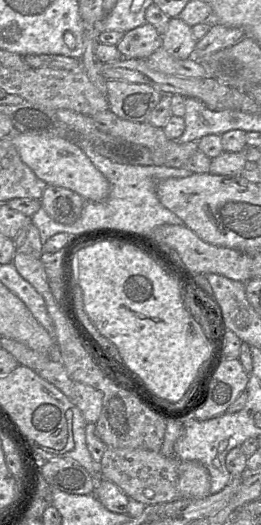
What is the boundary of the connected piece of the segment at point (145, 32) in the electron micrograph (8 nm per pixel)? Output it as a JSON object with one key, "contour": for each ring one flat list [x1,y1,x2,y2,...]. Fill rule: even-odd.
{"contour":[[150,23,126,32,116,45,122,57,128,59,147,59,162,48,163,38]]}

